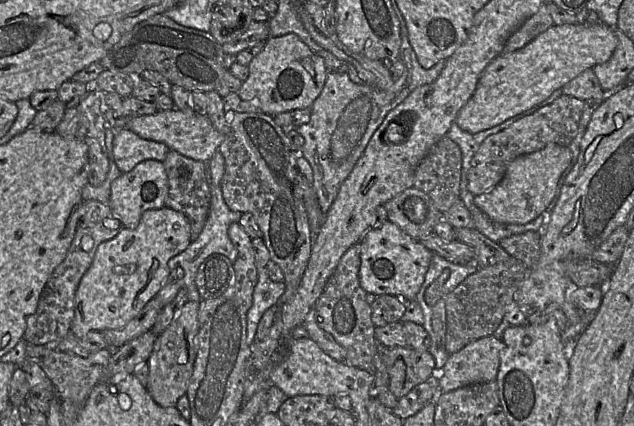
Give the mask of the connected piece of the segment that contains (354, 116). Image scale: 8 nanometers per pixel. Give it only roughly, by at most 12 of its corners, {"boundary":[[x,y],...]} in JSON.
{"boundary":[[400,23],[404,72],[380,90],[327,73],[299,154],[325,215],[387,113],[445,66],[418,63]]}

